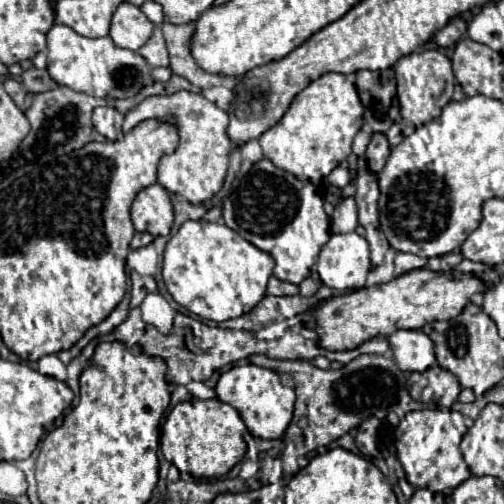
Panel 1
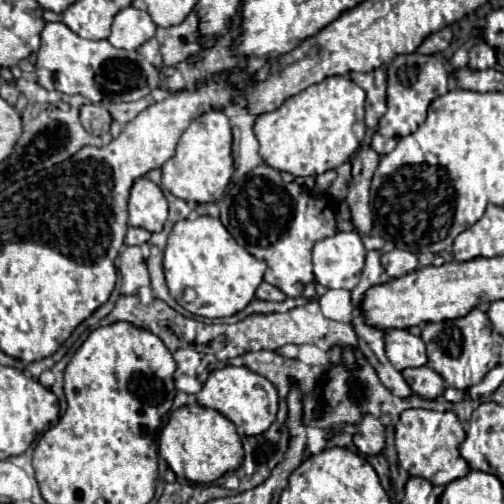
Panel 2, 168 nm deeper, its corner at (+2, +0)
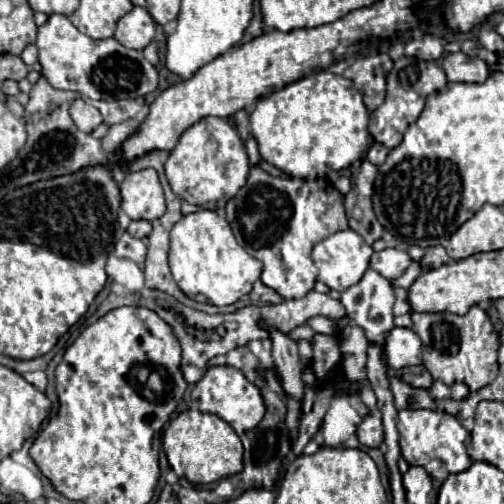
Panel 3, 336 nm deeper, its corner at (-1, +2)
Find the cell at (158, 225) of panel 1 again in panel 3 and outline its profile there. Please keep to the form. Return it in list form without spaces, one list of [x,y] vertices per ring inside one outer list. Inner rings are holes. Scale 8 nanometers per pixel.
[[[153,168],[129,172],[121,182],[121,210],[131,220],[157,220],[165,214],[165,196]]]

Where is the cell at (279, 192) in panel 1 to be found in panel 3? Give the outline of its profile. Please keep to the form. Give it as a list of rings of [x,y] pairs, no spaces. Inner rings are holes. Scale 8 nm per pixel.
[[[253,166],[247,184],[231,202],[227,202],[227,222],[237,242],[253,258],[263,262],[261,282],[283,298],[301,298],[313,290],[317,280],[317,268],[311,260],[313,246],[327,236],[349,228],[343,194],[327,181],[275,178],[259,166]]]

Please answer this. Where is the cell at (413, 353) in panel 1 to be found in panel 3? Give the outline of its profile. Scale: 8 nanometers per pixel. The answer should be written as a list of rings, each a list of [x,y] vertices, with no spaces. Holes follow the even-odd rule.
[[[393,328],[385,338],[387,366],[393,370],[421,364],[421,340],[411,328]]]

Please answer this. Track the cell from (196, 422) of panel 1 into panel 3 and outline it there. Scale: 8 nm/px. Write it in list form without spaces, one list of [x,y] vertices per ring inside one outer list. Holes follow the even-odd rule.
[[[185,410],[167,424],[163,450],[175,474],[179,478],[187,478],[191,484],[211,484],[239,474],[243,468],[243,448],[235,430],[219,416],[199,410]]]

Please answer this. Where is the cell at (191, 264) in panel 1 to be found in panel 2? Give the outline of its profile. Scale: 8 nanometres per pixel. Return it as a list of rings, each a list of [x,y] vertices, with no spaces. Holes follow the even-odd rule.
[[[198,216],[180,220],[168,234],[164,250],[166,284],[174,300],[182,302],[184,288],[196,292],[196,300],[184,308],[202,318],[224,318],[244,310],[256,294],[266,272],[266,262],[254,258],[246,248],[238,246],[218,218]]]

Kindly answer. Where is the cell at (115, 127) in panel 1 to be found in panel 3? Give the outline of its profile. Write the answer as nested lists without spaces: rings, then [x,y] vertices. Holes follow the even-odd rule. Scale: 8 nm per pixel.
[[[77,98],[77,100],[71,102],[69,114],[71,114],[75,126],[77,126],[81,132],[91,132],[91,130],[95,130],[95,128],[103,122],[99,110],[97,110],[95,106],[91,106],[91,104],[89,104],[87,100],[83,100],[83,98]]]

